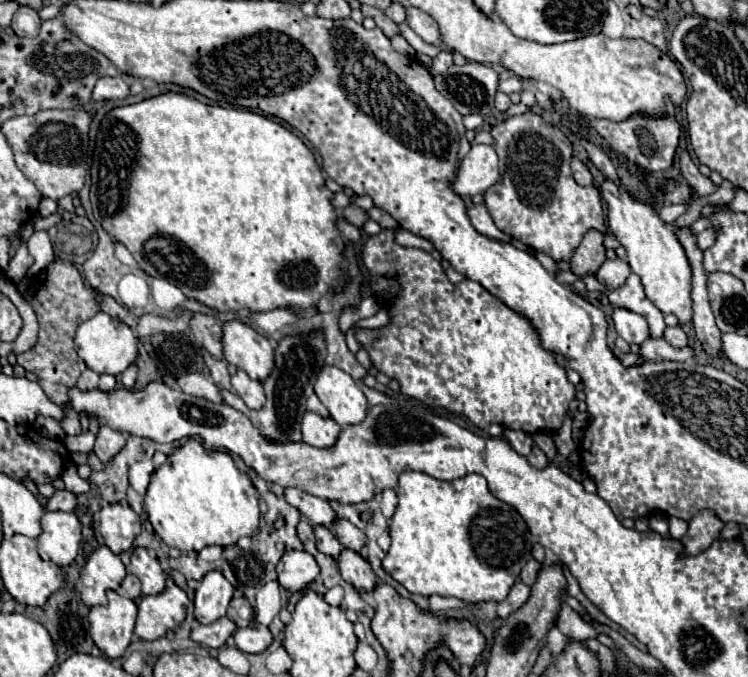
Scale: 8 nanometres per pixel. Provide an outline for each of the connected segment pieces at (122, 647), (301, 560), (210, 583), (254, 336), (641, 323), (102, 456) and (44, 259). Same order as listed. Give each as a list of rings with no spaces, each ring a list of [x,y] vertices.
[[[108,591],[108,605],[92,607],[88,621],[96,647],[110,659],[120,659],[132,641],[136,603],[116,591]]]
[[[286,551],[276,565],[278,583],[288,591],[306,589],[320,573],[316,559],[306,551]]]
[[[208,571],[196,589],[194,605],[196,605],[196,619],[204,625],[214,623],[216,619],[226,615],[228,603],[232,599],[234,587],[220,571]]]
[[[228,321],[222,327],[226,361],[248,373],[250,379],[256,379],[260,383],[268,379],[272,373],[272,343],[264,335],[256,333],[250,325],[240,321]]]
[[[614,307],[612,311],[612,323],[614,323],[614,329],[616,333],[628,341],[628,343],[636,343],[640,345],[642,341],[646,341],[650,335],[648,335],[648,323],[642,315],[634,313],[634,311],[628,311],[624,307]]]
[[[102,425],[96,433],[96,443],[94,443],[94,453],[96,457],[102,461],[102,463],[108,463],[126,443],[126,435],[108,427],[108,425]]]
[[[34,231],[34,235],[28,239],[28,251],[34,257],[34,265],[30,267],[28,275],[42,271],[48,263],[54,261],[54,249],[46,231]]]

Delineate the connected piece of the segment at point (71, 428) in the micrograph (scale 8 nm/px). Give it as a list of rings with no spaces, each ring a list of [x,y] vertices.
[[[64,411],[64,419],[60,421],[62,423],[62,429],[66,435],[80,435],[82,429],[80,429],[80,421],[78,421],[78,413],[76,411]]]

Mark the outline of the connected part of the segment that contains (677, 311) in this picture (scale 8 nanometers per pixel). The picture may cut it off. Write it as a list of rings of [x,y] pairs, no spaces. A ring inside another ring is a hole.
[[[610,179],[600,185],[600,193],[608,205],[608,229],[626,247],[626,255],[632,261],[648,261],[648,269],[640,265],[640,283],[646,297],[662,311],[678,317],[680,323],[692,323],[692,267],[672,227],[664,225],[652,207],[640,203],[626,187],[618,187]],[[648,257],[664,257],[664,261],[650,261]]]

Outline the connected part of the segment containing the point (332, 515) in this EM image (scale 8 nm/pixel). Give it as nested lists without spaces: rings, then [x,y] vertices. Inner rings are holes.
[[[286,489],[286,501],[290,505],[294,505],[304,517],[308,517],[308,521],[312,525],[332,527],[332,523],[338,519],[336,511],[330,507],[330,503],[326,499],[308,495],[300,489]]]

